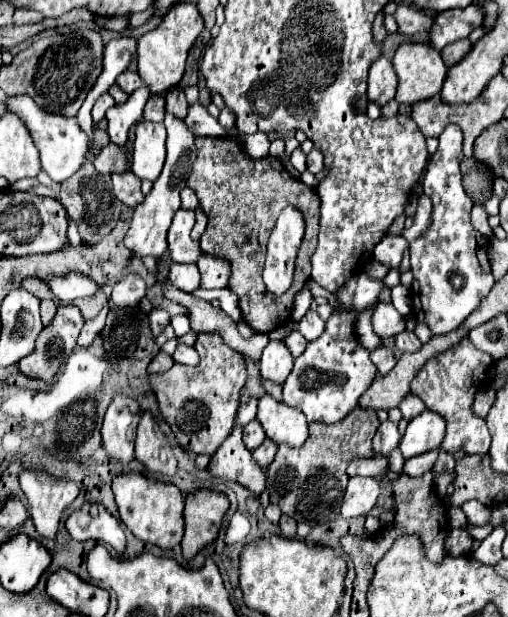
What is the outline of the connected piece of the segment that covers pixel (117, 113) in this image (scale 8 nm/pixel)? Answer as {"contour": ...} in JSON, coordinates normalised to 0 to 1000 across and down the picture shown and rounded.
{"contour":[[[278,141],[278,144],[270,144],[262,154],[254,154],[254,160],[250,160],[238,173],[226,170],[222,177],[211,180],[211,186],[207,186],[211,196],[215,196],[211,216],[215,216],[215,222],[219,222],[219,232],[246,238],[254,206],[278,193],[281,173],[285,173],[293,154],[297,154],[293,144],[289,144],[289,141]]]}

